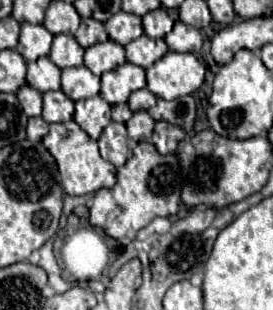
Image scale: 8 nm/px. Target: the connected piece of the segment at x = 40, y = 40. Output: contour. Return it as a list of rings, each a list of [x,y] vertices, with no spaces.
[[[23,22],[23,24],[21,24],[21,36],[19,36],[17,52],[19,52],[27,62],[35,62],[37,58],[49,54],[51,40],[53,40],[53,34],[51,34],[45,26]]]

